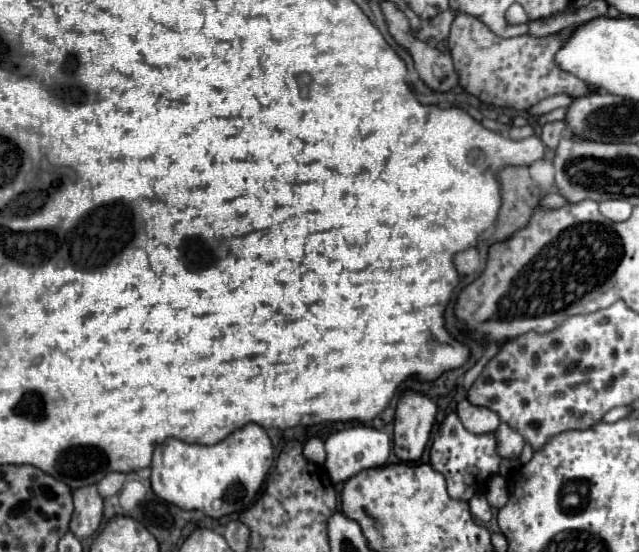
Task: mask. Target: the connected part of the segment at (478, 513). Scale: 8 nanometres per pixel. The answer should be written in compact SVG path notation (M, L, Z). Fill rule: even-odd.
M475 495L475 497L469 501L469 507L471 507L473 517L479 519L479 521L483 521L483 523L489 521L491 515L493 515L493 511L491 511L491 507L489 507L485 495Z

